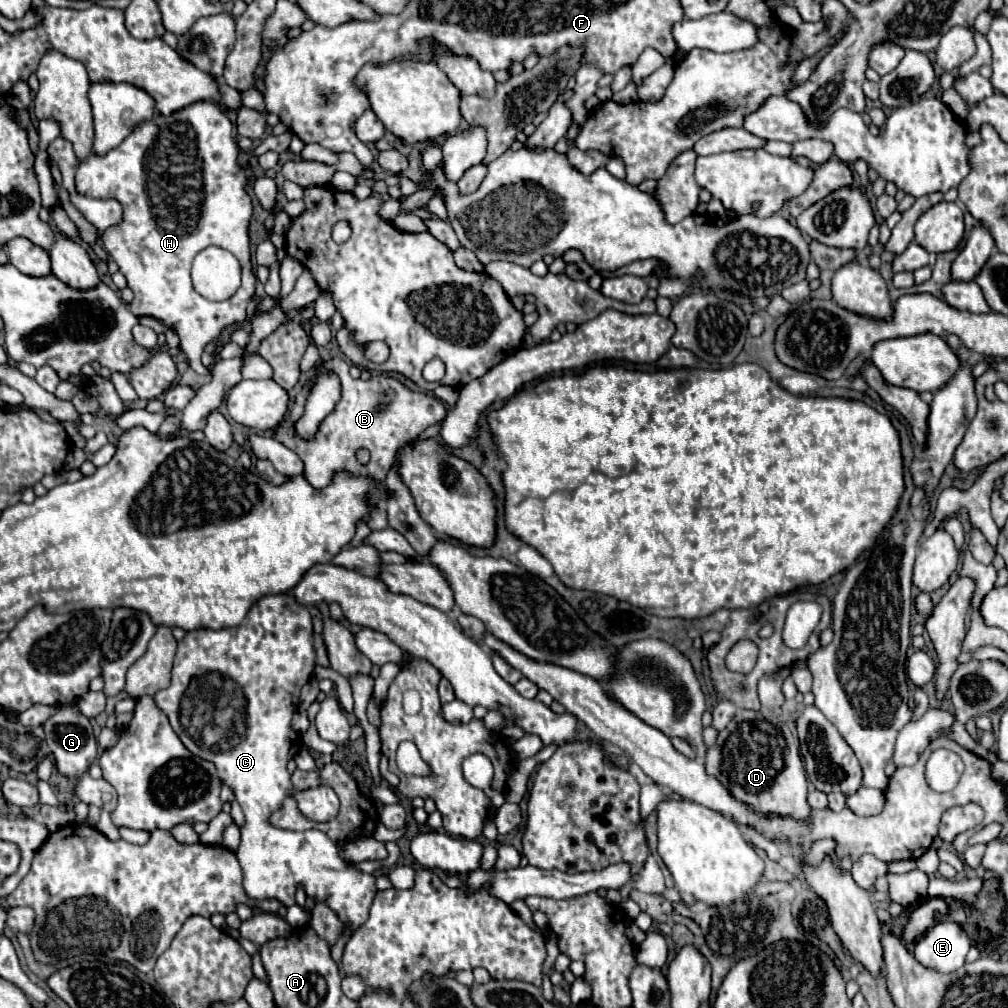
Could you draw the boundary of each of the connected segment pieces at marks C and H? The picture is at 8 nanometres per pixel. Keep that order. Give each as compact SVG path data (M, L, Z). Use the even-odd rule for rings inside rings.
M291 594L263 596L251 606L247 618L239 626L221 630L197 628L185 632L177 648L171 686L159 690L155 694L155 702L167 714L175 734L181 738L185 748L201 760L209 760L215 764L221 782L233 790L235 800L243 808L245 826L241 828L241 844L235 854L239 856L243 868L243 888L249 898L277 898L283 906L293 906L293 896L297 888L303 888L305 894L315 902L325 902L345 926L343 936L331 948L331 956L339 964L349 936L367 920L369 906L377 892L375 876L365 874L349 864L339 854L339 846L333 844L329 836L319 830L291 832L273 828L269 824L271 812L279 810L283 806L283 800L287 798L293 798L299 812L315 822L329 822L337 816L339 810L339 798L331 788L317 786L307 790L295 790L293 784L289 784L291 774L287 772L287 762L295 758L295 754L301 750L301 736L293 730L293 712L299 706L299 690L303 684L309 682L313 666L313 626L307 606L299 604Z
M51 50L51 52L45 52L45 56L43 56L43 60L39 62L39 68L37 68L35 74L37 74L37 78L39 78L39 92L37 92L37 96L35 96L35 116L37 116L39 120L43 120L43 118L53 118L53 120L57 120L57 122L61 124L61 136L67 138L67 140L73 144L73 148L75 148L75 152L77 152L77 156L79 156L79 160L81 160L79 170L77 170L77 176L75 176L77 192L79 192L81 196L89 196L89 198L117 198L117 200L123 204L123 210L125 210L123 224L121 224L121 226L115 226L115 228L111 228L111 230L105 230L105 234L101 236L101 242L103 242L103 248L109 252L109 256L119 264L119 272L127 278L127 286L129 286L129 288L133 290L133 294L135 294L133 302L129 304L129 310L131 310L135 316L151 316L151 318L157 318L157 320L161 320L167 328L171 328L171 330L179 336L179 340L181 340L179 346L181 346L181 350L185 352L185 356L187 356L187 360L189 360L189 366L191 366L195 372L199 372L199 374L207 374L209 370L201 364L203 346L205 346L209 340L217 338L227 326L241 324L241 322L247 318L247 306L249 306L251 298L255 296L255 284L257 284L257 278L255 278L255 272L253 272L253 264L251 264L251 240L249 240L249 222L251 222L251 216L253 216L253 202L251 202L251 196L247 194L247 182L249 182L249 178L253 176L253 170L251 170L249 164L241 166L241 164L237 162L241 150L239 150L239 146L237 146L235 140L233 140L233 124L231 124L231 120L229 120L229 118L223 114L223 110L221 110L219 106L215 106L213 102L195 102L195 104L191 104L191 106L187 106L187 108L183 108L183 110L179 110L179 112L167 116L167 118L165 118L165 116L157 116L157 118L153 118L153 120L149 120L149 122L137 126L117 148L113 148L113 150L107 152L105 156L95 156L95 154L93 154L93 144L91 144L91 142L93 142L93 116L91 116L91 104L89 104L89 98L87 98L87 90L89 90L91 82L89 82L89 76L87 76L85 66L83 66L79 60L67 58L67 56L63 56L61 52ZM207 246L219 246L219 248L229 250L231 254L235 254L235 258L237 258L239 264L241 264L243 282L241 282L239 290L237 290L229 300L225 300L225 302L211 302L211 300L203 298L201 294L197 294L195 288L191 286L191 262L193 262L193 258L195 258L203 248L207 248Z

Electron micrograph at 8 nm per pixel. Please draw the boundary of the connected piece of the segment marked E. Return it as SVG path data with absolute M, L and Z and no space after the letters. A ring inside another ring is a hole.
M943 920L915 942L915 958L925 968L947 974L963 966L969 946L971 942L965 930L951 920Z

